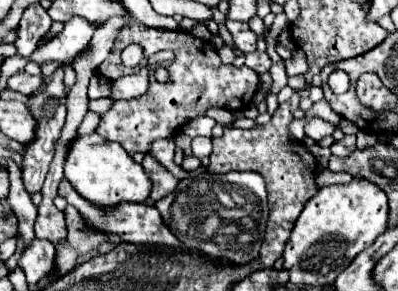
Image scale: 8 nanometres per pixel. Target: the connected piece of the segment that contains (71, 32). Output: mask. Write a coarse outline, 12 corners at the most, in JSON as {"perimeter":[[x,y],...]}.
{"perimeter":[[80,16],[30,56],[38,64],[66,62],[86,48],[94,28]]}

